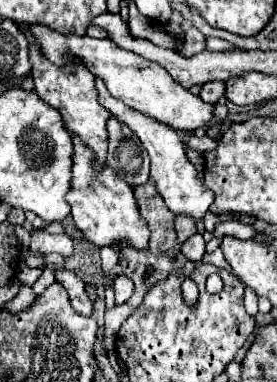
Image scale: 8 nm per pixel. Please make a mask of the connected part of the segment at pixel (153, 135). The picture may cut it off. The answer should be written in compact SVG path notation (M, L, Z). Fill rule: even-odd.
M96 79L96 89L98 89L98 99L100 103L122 123L126 123L142 141L144 149L150 155L150 179L156 183L158 193L164 197L166 207L172 213L184 213L184 215L192 215L194 219L202 219L204 213L208 211L210 203L214 201L214 193L210 189L206 189L206 185L202 185L196 179L196 167L190 163L190 159L184 153L184 145L180 139L180 133L174 131L172 127L158 123L138 111L134 111L132 107L126 107L120 99L114 99L110 95L110 91L106 91L106 85L102 83L102 79Z

